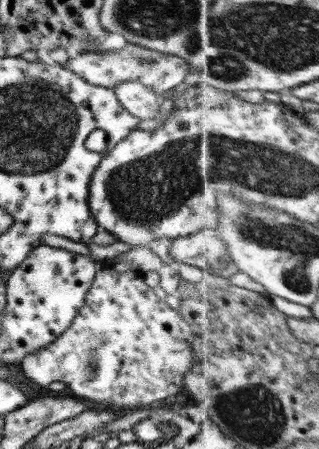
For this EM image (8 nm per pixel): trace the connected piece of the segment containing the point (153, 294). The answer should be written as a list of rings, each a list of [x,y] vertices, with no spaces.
[[[101,269],[97,271],[71,326],[53,344],[23,358],[20,363],[23,375],[41,387],[60,381],[66,385],[69,394],[106,405],[108,409],[150,406],[171,395],[177,396],[184,392],[184,377],[195,358],[192,348],[193,339],[198,337],[195,309],[194,300],[172,301],[159,290],[149,287],[135,272]]]

